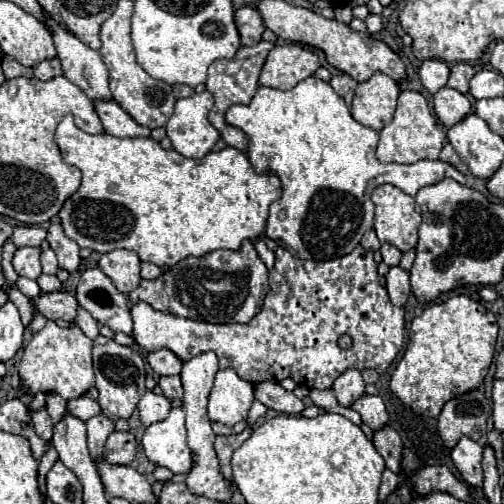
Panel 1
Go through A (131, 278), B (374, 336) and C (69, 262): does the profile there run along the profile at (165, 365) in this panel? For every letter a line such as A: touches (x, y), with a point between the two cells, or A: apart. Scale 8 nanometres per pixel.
A: apart
B: touches (169, 349)
C: apart

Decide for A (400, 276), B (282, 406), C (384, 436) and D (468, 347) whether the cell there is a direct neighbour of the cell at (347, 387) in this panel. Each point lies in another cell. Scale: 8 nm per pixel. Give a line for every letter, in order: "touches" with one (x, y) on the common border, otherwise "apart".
A: apart
B: apart
C: apart
D: apart

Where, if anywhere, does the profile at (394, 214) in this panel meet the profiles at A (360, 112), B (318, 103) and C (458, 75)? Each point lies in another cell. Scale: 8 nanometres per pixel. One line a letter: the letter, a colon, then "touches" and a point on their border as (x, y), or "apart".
A: apart
B: touches (380, 185)
C: apart

